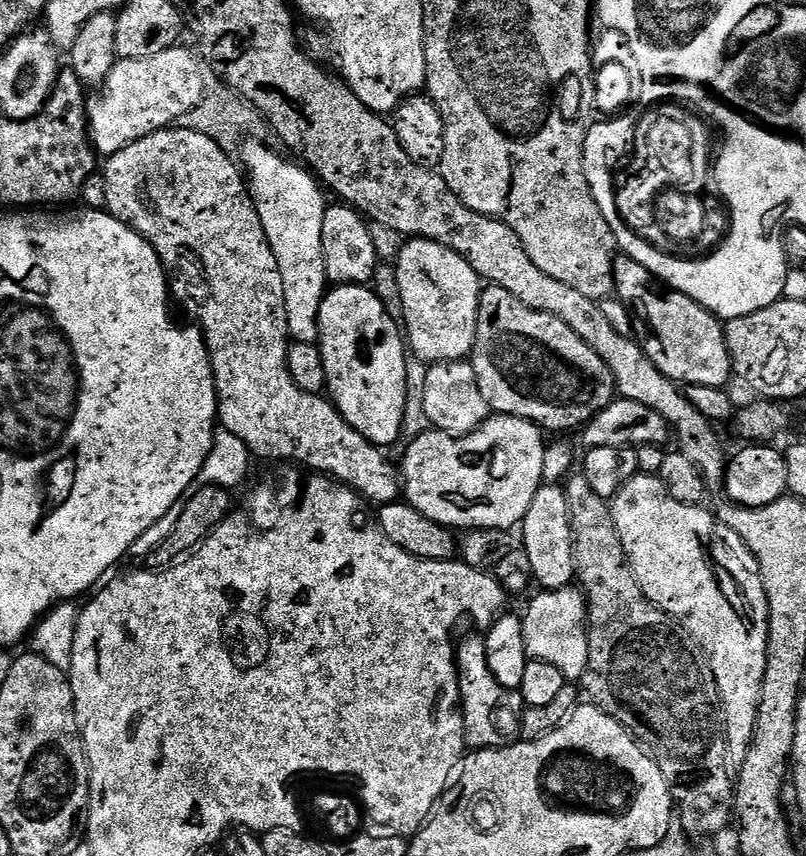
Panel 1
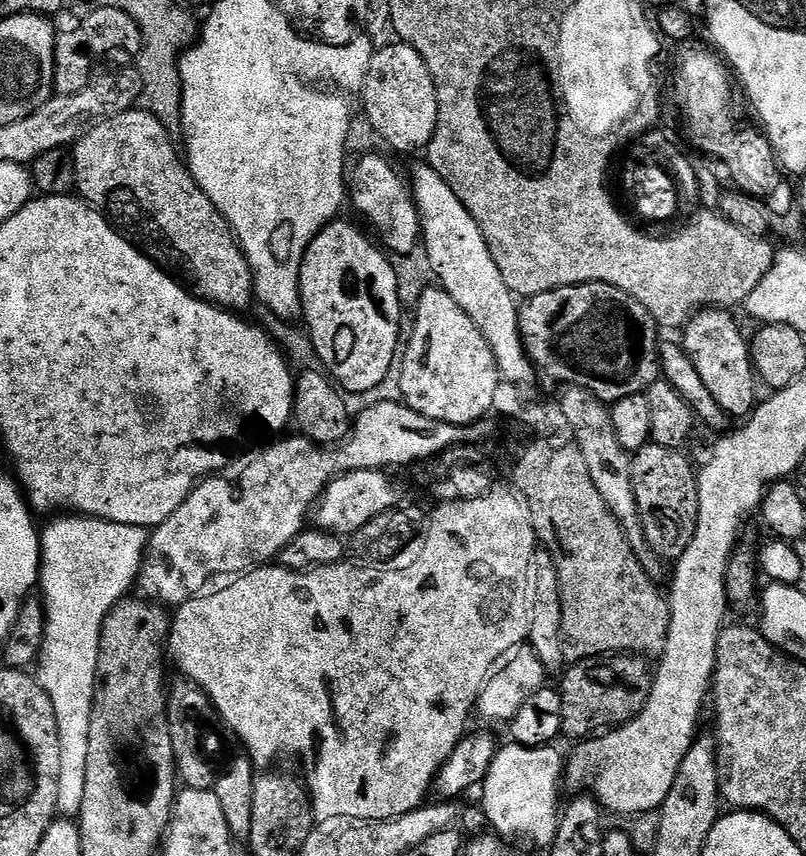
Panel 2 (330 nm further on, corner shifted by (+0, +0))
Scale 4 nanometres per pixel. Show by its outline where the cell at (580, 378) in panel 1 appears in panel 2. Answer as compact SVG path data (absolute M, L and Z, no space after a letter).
M575 284L527 297L519 305L519 331L524 350L540 380L559 386L585 388L609 406L622 398L647 393L649 386L662 376L662 332L655 318L642 302L609 284Z

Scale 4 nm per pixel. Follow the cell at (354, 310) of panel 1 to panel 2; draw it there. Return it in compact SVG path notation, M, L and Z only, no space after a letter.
M344 218L333 220L310 242L300 271L303 323L327 375L344 392L364 392L382 382L395 348L402 344L402 297L392 260L361 228L347 224Z

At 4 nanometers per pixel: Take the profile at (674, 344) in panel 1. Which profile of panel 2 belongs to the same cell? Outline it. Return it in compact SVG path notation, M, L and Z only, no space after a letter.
M701 308L682 329L682 343L690 362L694 362L698 375L710 390L714 402L722 406L729 417L744 418L756 407L755 384L758 377L752 367L750 344L744 332L736 325L731 311L723 308Z

